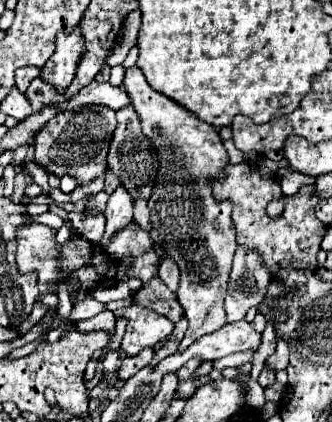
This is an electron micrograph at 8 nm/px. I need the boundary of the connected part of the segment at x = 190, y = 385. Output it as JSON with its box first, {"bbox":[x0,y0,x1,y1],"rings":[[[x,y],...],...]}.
{"bbox":[176,376,212,398],"rings":[[[192,376],[192,378],[188,378],[188,380],[184,380],[184,382],[180,382],[178,384],[178,390],[176,390],[176,398],[190,398],[200,386],[204,386],[204,384],[210,384],[212,382],[212,378],[210,376]]]}

